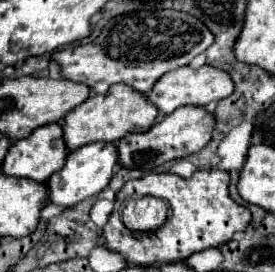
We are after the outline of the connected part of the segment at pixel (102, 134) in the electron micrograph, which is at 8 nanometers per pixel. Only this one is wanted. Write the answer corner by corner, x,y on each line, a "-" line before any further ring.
120,83
120,85
112,85
108,89
108,93
104,93
104,95
88,97
84,103
80,103
72,111
68,111
62,119
64,123
60,123
60,125
64,131
66,147
70,151
74,151
76,147
82,147
88,143
96,143
96,141
116,143
128,133
148,131
148,127
152,127
156,123
158,115
160,113
156,111
156,107
152,107
148,103
148,99
144,99
142,93
132,91
128,85

